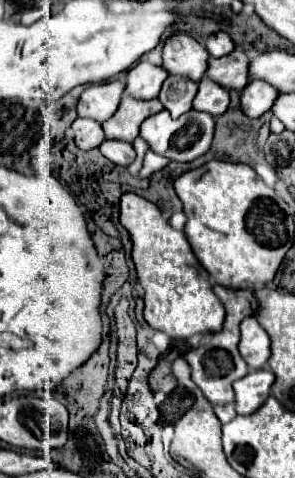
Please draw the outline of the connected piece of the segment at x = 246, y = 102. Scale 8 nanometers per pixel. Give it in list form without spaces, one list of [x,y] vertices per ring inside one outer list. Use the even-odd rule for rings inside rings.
[[[255,79],[241,93],[241,111],[247,117],[257,119],[273,109],[277,97],[279,97],[279,91],[273,85]]]

